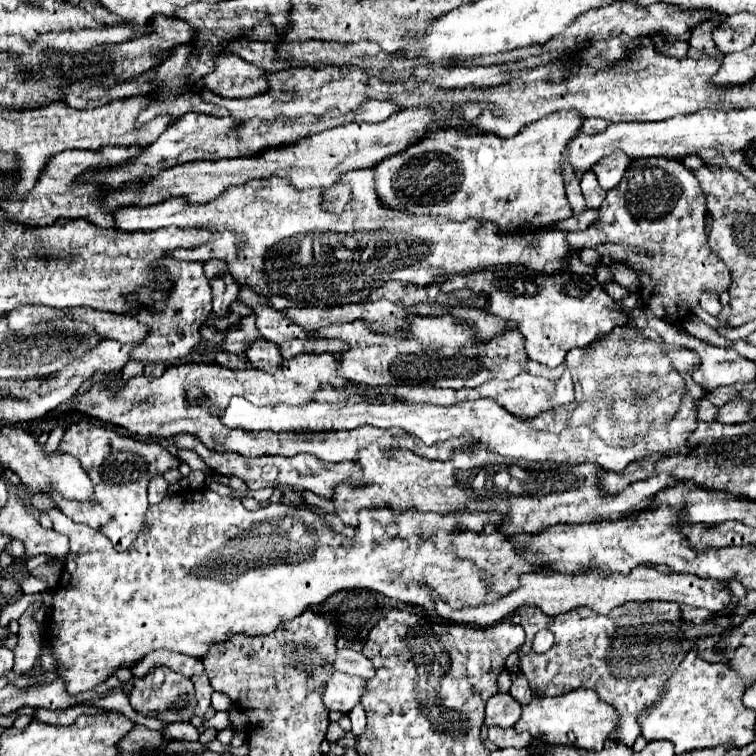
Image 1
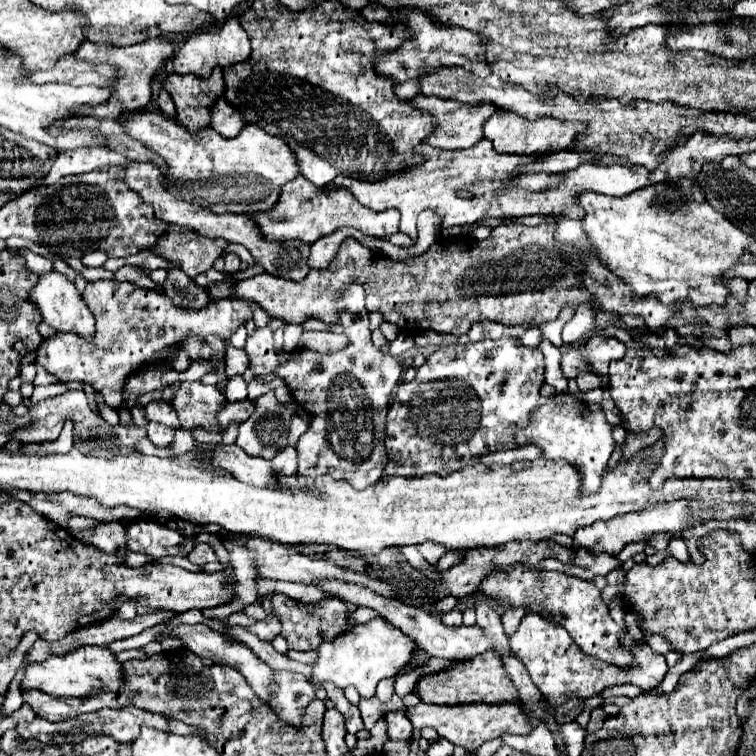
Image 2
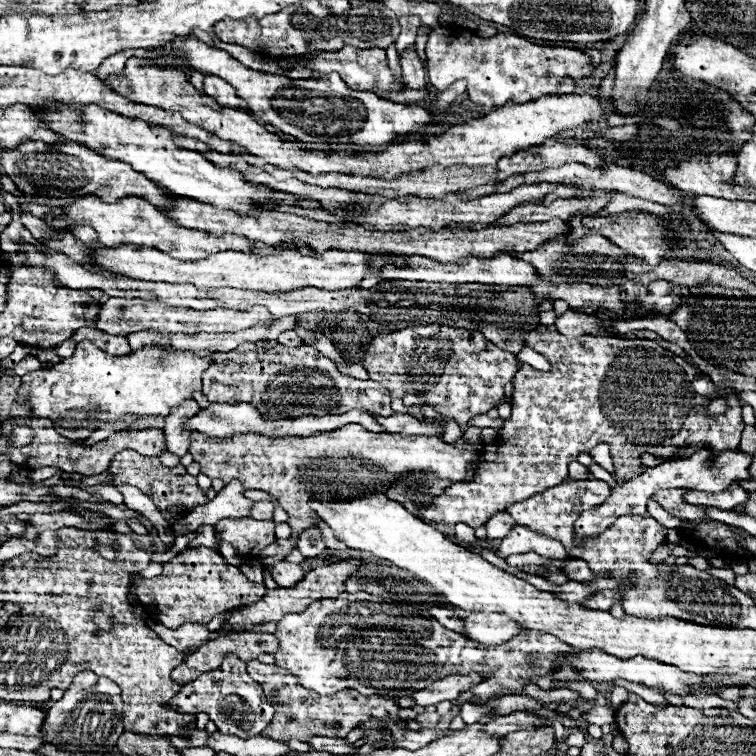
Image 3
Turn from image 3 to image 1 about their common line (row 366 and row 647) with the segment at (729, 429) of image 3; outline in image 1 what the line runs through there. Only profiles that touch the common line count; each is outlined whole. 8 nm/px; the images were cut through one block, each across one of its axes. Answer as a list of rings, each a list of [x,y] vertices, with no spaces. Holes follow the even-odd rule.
[[[628,602],[612,610],[612,614],[608,616],[598,616],[588,608],[580,608],[580,610],[560,614],[556,618],[548,618],[546,614],[542,614],[542,610],[536,610],[536,606],[520,606],[518,614],[522,616],[520,624],[526,630],[526,642],[522,650],[518,650],[520,670],[528,678],[530,686],[542,692],[542,696],[560,696],[576,688],[590,688],[598,692],[598,696],[604,702],[616,706],[620,714],[620,728],[612,734],[612,738],[618,742],[624,742],[626,746],[632,746],[634,740],[640,736],[638,716],[648,706],[654,706],[660,700],[660,690],[664,690],[664,682],[672,676],[672,670],[676,670],[676,666],[682,662],[688,650],[694,648],[694,642],[684,638],[684,632],[682,632],[682,624],[688,624],[688,622],[682,618],[680,606],[672,602]],[[536,626],[548,628],[556,636],[554,646],[544,654],[536,654],[530,648],[536,636]]]

